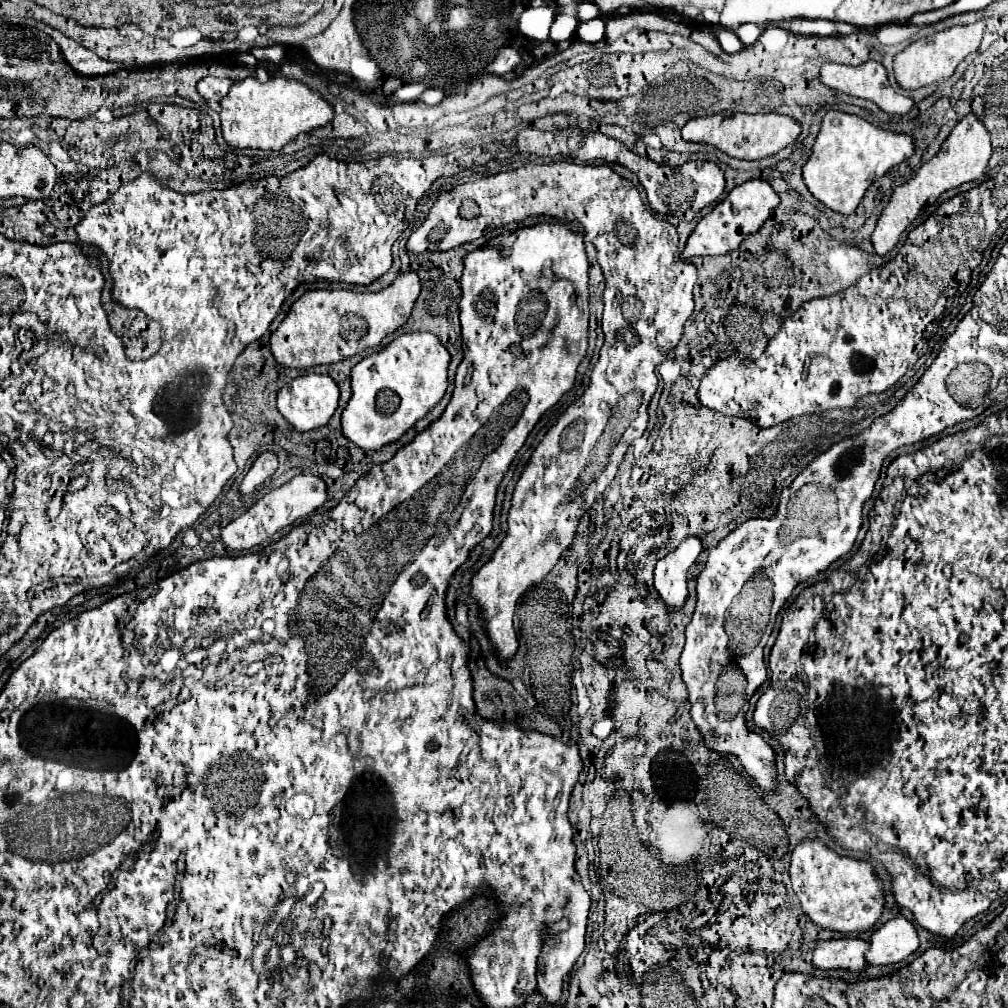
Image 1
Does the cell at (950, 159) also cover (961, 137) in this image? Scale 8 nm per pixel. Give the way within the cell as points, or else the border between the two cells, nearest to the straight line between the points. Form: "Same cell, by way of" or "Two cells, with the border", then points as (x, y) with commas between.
Same cell, by way of (952, 148)

